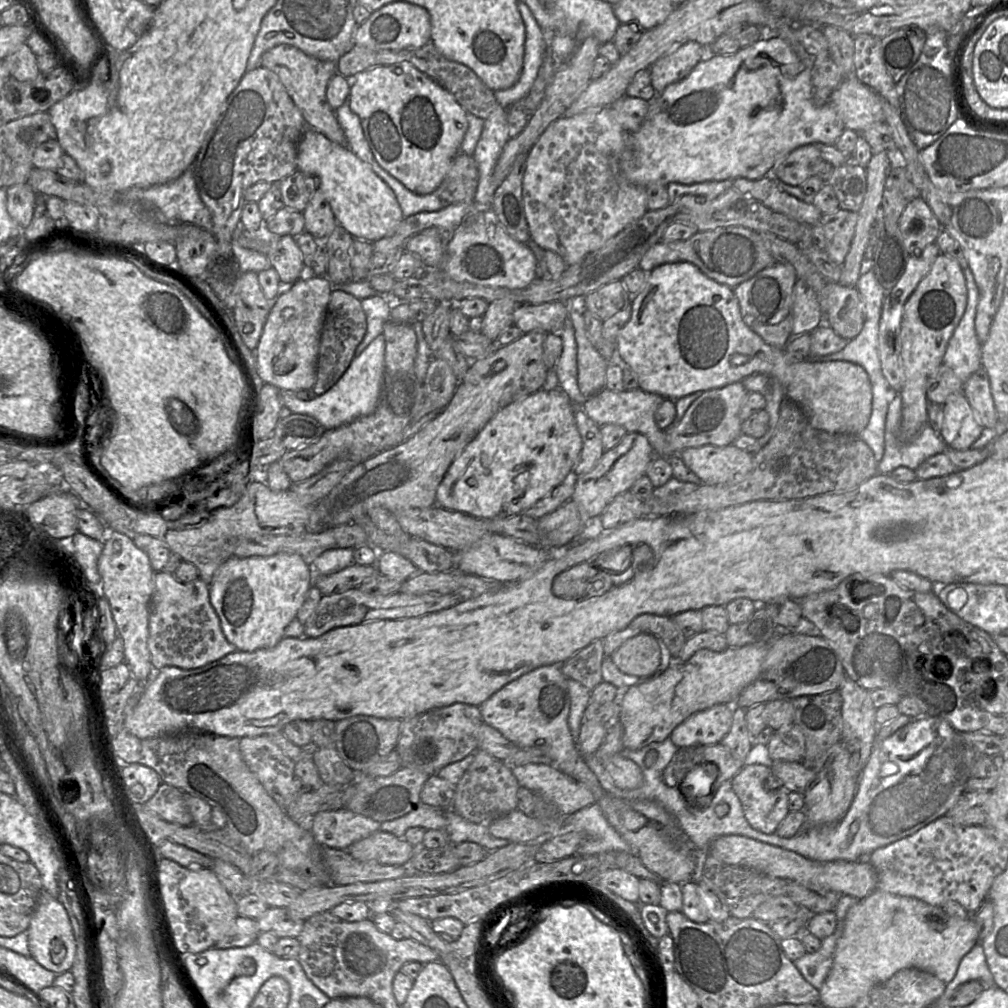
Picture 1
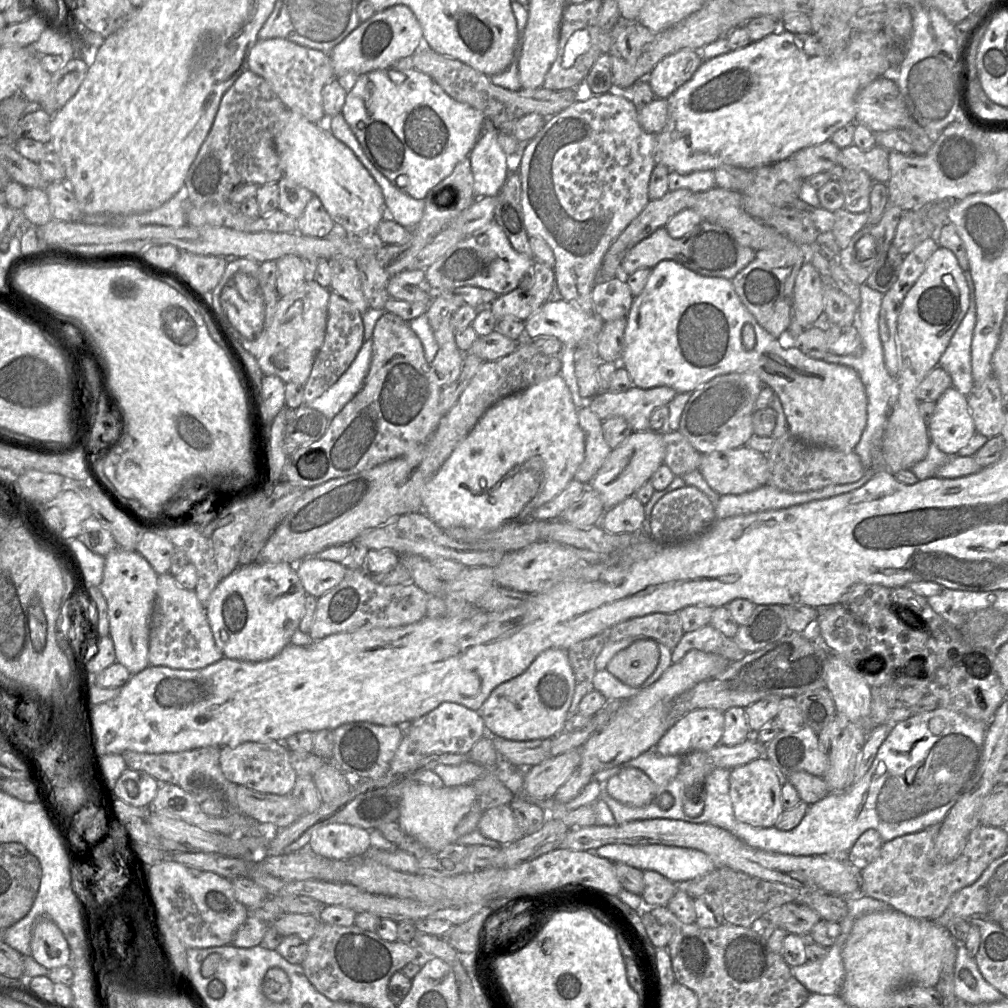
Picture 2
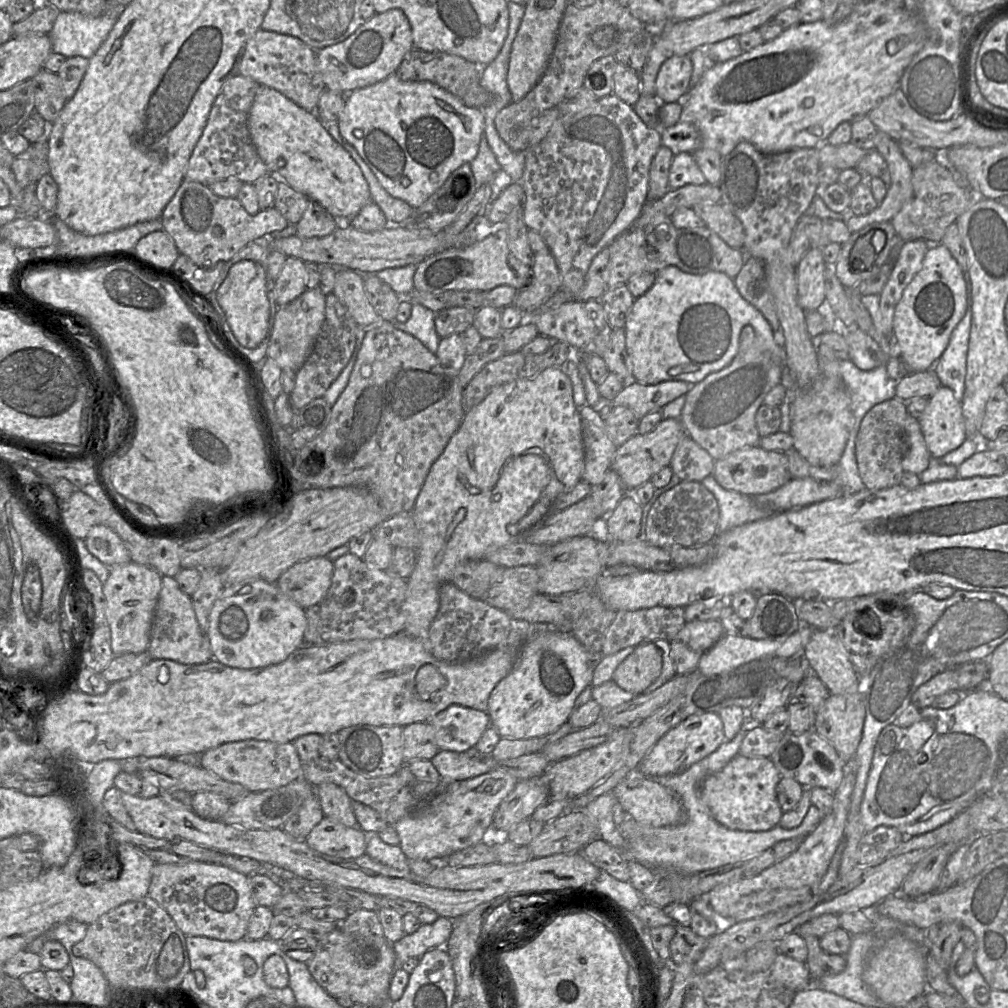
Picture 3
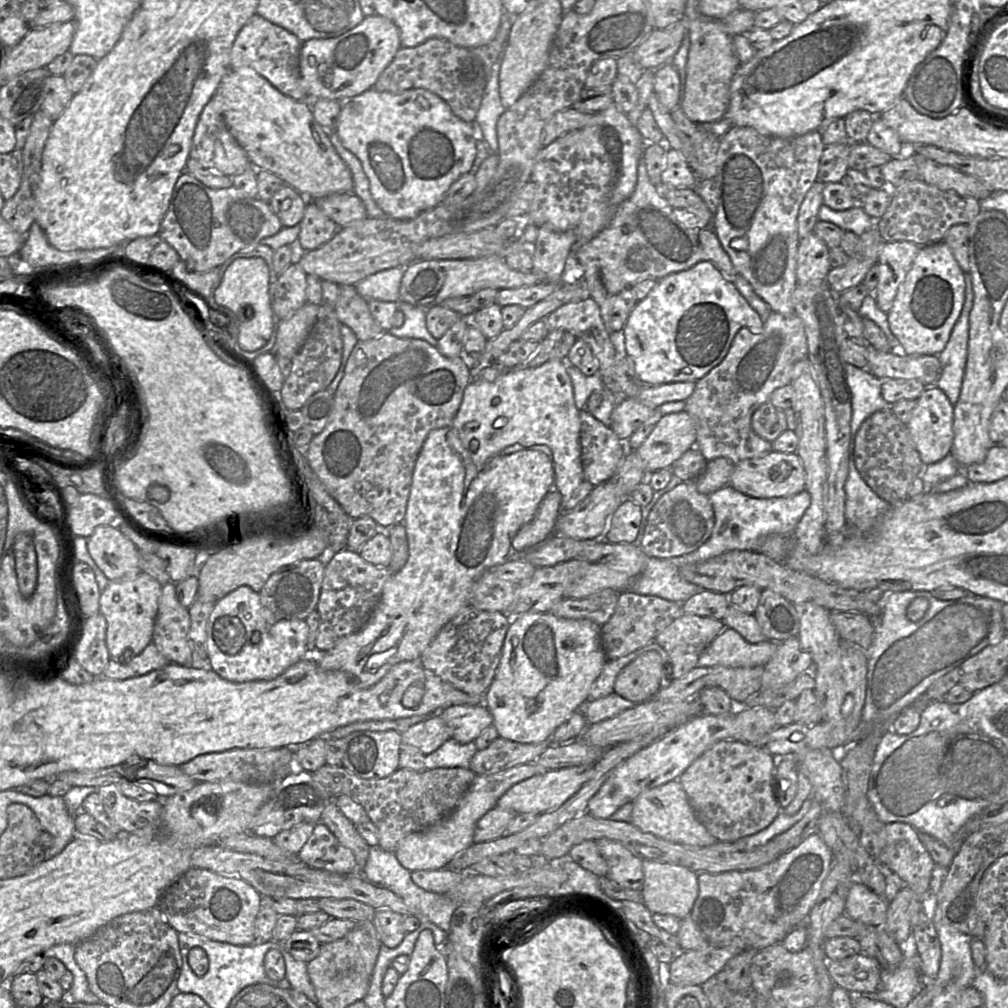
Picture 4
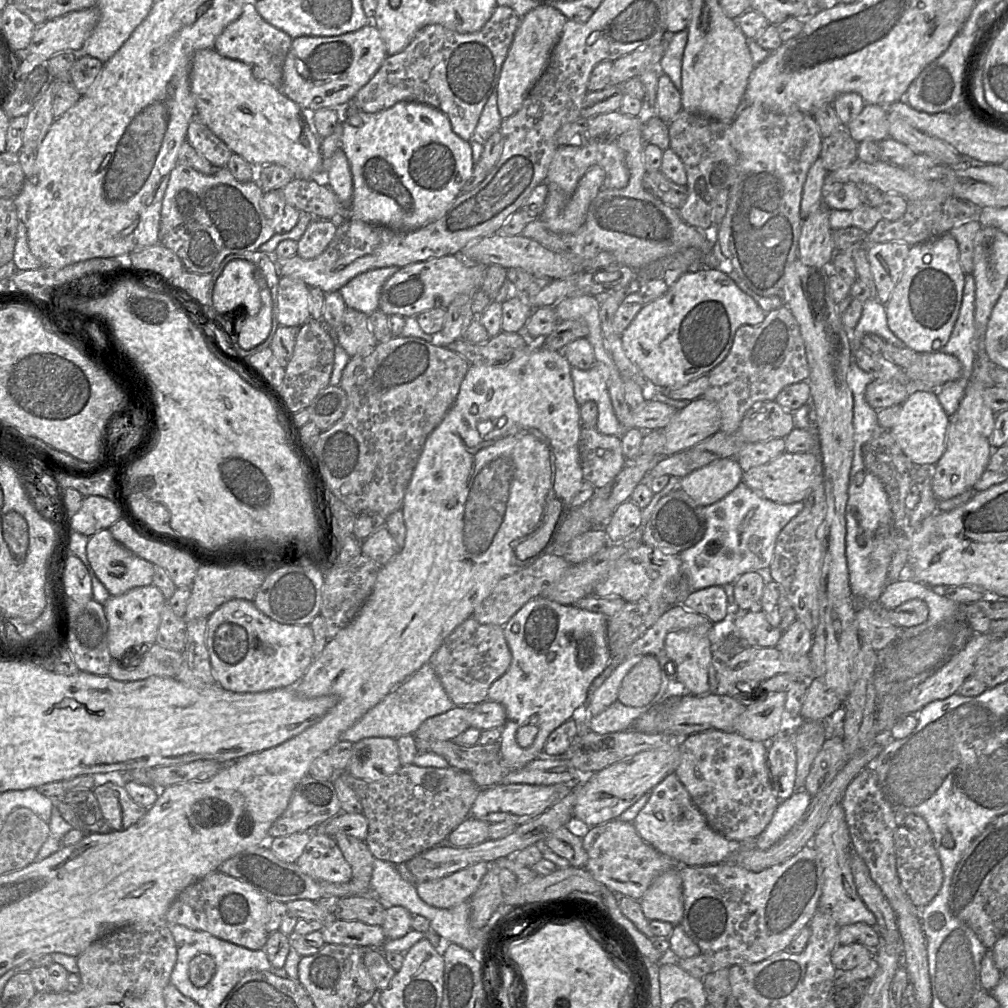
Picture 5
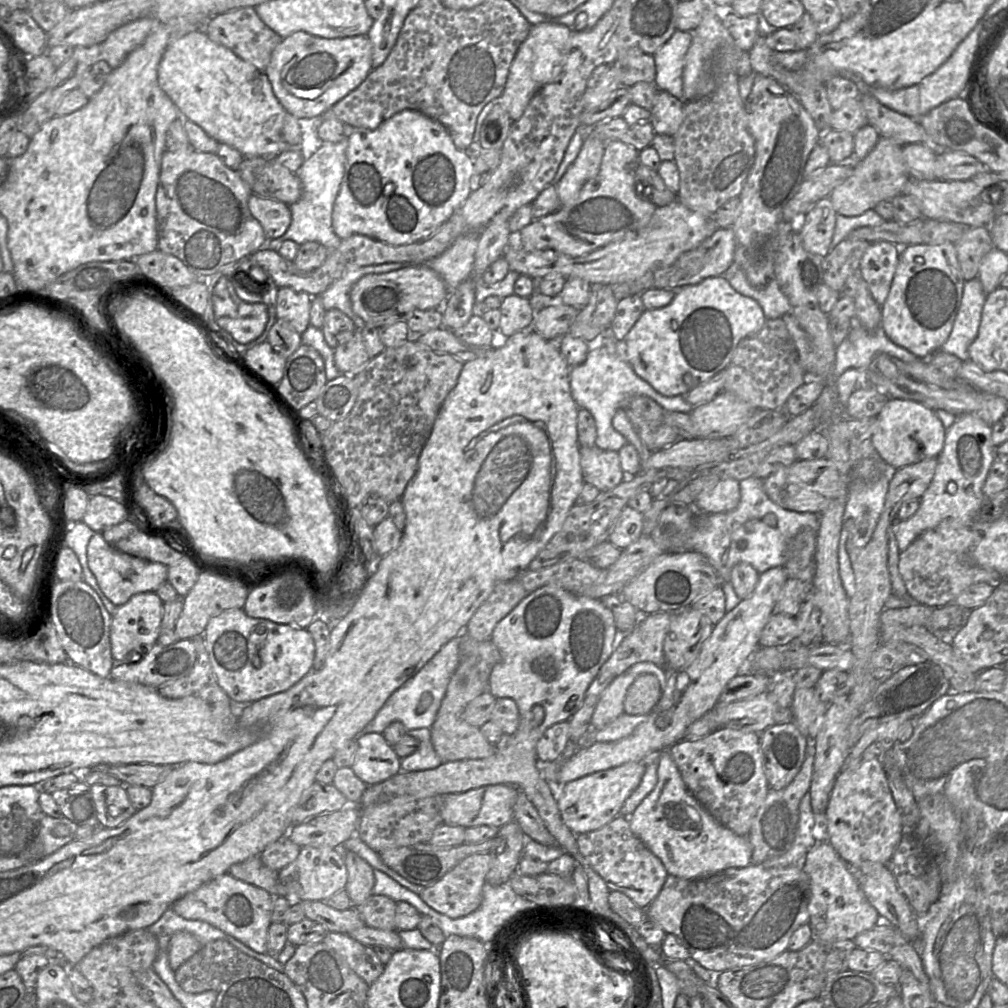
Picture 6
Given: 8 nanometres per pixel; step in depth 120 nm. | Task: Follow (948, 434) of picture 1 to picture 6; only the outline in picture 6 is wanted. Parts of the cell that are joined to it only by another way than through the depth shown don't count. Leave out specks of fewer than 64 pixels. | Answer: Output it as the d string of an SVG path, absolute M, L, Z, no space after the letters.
M889 399L875 417L870 440L879 457L892 469L937 458L944 445L946 429L934 410L913 400Z

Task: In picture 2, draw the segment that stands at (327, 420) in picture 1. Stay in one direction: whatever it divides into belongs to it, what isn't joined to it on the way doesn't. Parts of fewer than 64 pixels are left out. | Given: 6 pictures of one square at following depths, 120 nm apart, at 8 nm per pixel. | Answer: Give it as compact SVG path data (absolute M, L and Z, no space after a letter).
M364 335L364 343L349 368L321 396L317 397L310 403L303 403L303 405L307 405L320 411L329 420L333 419L342 410L342 408L361 390L365 377L369 371L372 358L372 347L371 338L367 340L366 335Z

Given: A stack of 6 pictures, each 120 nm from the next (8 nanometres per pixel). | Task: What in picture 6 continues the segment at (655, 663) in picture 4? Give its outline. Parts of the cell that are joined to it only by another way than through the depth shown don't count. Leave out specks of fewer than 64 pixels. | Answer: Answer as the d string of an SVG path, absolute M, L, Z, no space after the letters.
M642 674L628 688L624 712L629 715L648 715L662 696L659 680L653 674Z

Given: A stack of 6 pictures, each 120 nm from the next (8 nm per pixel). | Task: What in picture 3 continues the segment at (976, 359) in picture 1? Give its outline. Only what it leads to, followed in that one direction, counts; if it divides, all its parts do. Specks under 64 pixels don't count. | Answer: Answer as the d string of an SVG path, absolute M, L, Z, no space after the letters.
M964 272L966 282L966 312L953 330L949 343L932 368L940 384L950 388L956 400L964 395L967 371L967 354L972 319L972 282L969 272Z

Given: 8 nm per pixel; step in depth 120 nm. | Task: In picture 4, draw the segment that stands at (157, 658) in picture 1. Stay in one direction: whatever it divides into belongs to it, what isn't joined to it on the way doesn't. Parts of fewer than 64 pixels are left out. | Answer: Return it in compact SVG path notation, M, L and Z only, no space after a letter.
M170 581L162 586L162 594L159 598L152 643L155 644L158 650L170 663L191 666L192 651L190 648L189 630L190 615L188 608L180 604L176 596L176 584Z

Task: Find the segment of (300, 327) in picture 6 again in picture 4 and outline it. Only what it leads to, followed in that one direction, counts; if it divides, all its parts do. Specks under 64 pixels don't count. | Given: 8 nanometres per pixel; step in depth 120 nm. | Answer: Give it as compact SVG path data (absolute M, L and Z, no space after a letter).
M292 263L275 284L273 312L282 320L289 318L307 303L307 274L298 263Z

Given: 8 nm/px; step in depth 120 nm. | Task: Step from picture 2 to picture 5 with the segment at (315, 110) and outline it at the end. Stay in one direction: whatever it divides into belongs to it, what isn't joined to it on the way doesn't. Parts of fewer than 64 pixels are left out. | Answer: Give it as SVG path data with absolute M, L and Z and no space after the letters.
M249 1L243 6L240 17L231 22L217 37L214 49L227 58L242 61L250 67L260 67L264 75L263 80L281 89L283 65L292 40L287 33L265 21L256 10L254 2Z

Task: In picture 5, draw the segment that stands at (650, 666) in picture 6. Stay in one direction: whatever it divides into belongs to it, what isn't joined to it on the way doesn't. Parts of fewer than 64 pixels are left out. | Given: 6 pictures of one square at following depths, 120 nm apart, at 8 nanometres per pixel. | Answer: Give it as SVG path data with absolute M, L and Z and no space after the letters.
M635 655L621 661L600 687L591 694L586 704L590 717L600 714L611 704L618 701L618 692L623 678L643 657Z

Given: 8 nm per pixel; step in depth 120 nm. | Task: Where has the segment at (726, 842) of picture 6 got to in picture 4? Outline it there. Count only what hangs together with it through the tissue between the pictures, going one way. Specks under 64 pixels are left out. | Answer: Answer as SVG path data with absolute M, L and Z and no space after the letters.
M672 780L646 790L632 803L631 823L643 832L670 842L695 847L709 846L717 841L697 818L679 780Z

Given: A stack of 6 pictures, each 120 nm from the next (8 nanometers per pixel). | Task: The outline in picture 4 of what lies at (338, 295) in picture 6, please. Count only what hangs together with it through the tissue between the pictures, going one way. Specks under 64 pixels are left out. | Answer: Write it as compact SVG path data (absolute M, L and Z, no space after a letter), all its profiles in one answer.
M398 266L372 274L355 284L356 290L368 301L381 300L398 303L405 268Z

